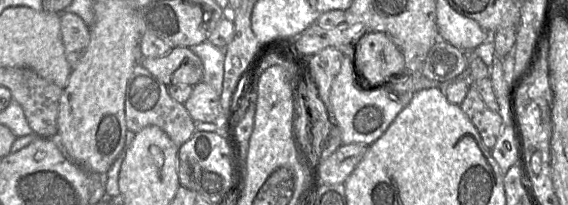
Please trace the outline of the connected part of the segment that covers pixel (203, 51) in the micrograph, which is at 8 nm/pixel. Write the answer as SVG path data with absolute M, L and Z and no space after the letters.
M207 40L198 45L190 47L190 49L202 61L202 81L209 84L220 96L222 92L224 76L224 51L215 47Z

